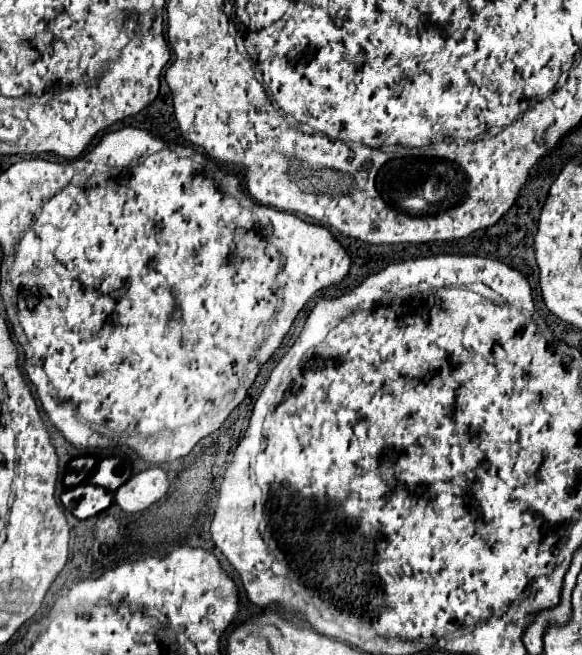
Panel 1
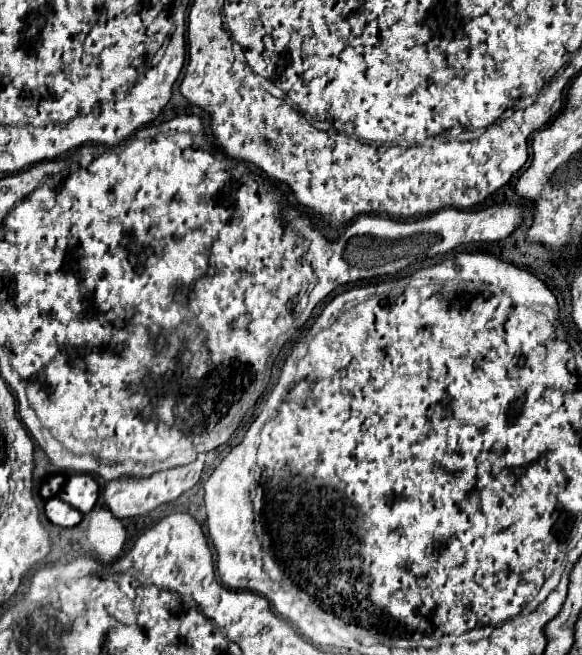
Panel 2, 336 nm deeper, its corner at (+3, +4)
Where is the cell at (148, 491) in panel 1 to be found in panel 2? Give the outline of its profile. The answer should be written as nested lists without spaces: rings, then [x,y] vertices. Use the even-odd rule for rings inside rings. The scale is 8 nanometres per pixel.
[[[200,453],[196,457],[196,461],[184,465],[184,467],[174,467],[174,469],[166,469],[160,473],[154,473],[152,477],[120,477],[120,481],[108,481],[104,487],[104,499],[108,509],[124,519],[124,517],[134,517],[134,515],[146,515],[148,511],[156,509],[162,503],[174,501],[178,499],[184,491],[192,489],[202,473],[204,467],[204,453]]]

